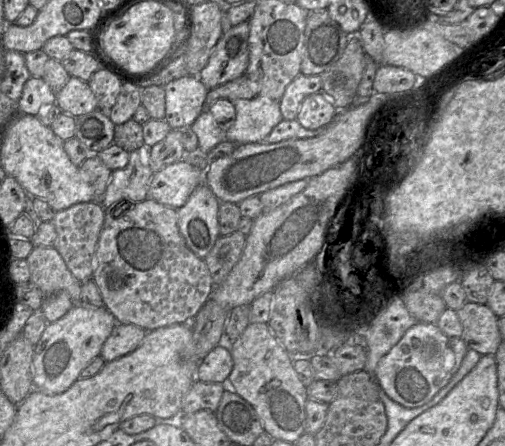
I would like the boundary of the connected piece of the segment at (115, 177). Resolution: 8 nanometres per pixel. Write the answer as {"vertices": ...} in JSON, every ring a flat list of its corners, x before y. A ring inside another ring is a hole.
{"vertices":[[143,146,129,153,127,165,112,170,104,195,99,199,105,213,106,208,117,201,140,202,148,198,149,183,154,174,150,167,149,147]]}

